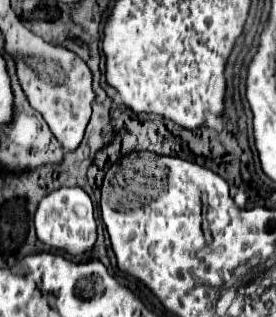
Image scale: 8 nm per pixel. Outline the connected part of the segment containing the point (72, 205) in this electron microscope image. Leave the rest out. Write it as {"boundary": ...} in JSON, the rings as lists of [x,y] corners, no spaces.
{"boundary":[[[59,188],[59,190],[47,194],[39,202],[33,221],[37,238],[43,244],[65,250],[71,256],[91,252],[97,242],[97,224],[95,224],[95,216],[93,216],[93,202],[81,188]]]}

